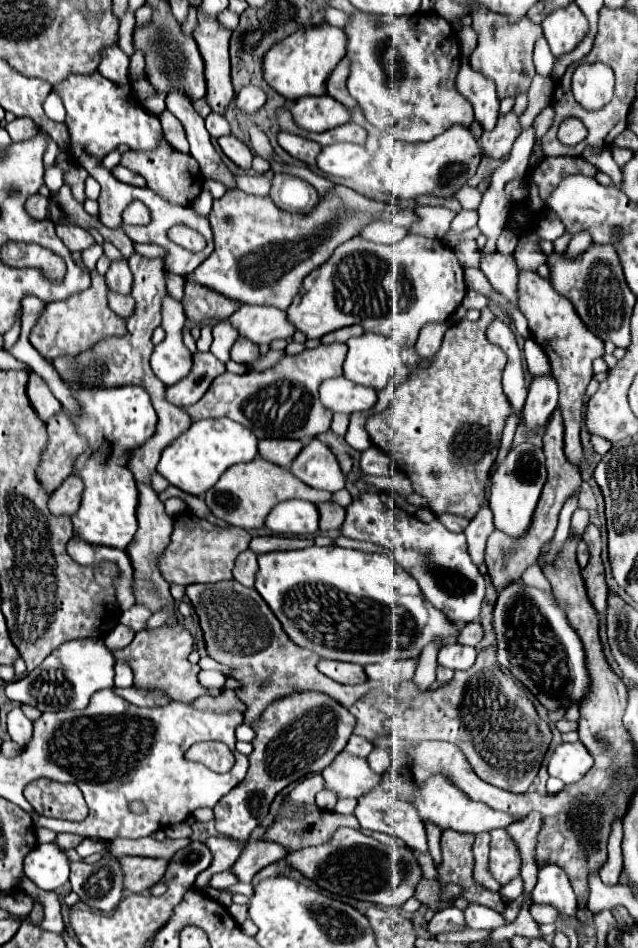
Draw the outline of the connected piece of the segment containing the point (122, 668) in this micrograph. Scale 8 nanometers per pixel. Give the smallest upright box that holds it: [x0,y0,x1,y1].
[116,661,132,687]

